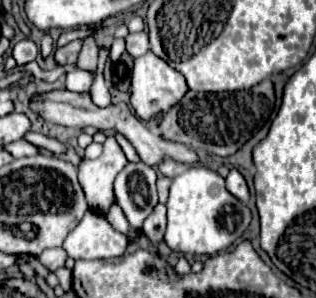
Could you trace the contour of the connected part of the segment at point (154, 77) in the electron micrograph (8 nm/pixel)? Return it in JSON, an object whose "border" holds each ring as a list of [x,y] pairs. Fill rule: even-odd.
{"border":[[[153,52],[135,60],[135,74],[131,74],[131,106],[141,120],[151,120],[157,114],[165,114],[173,108],[189,90],[181,72],[173,70],[165,60],[159,60]]]}

